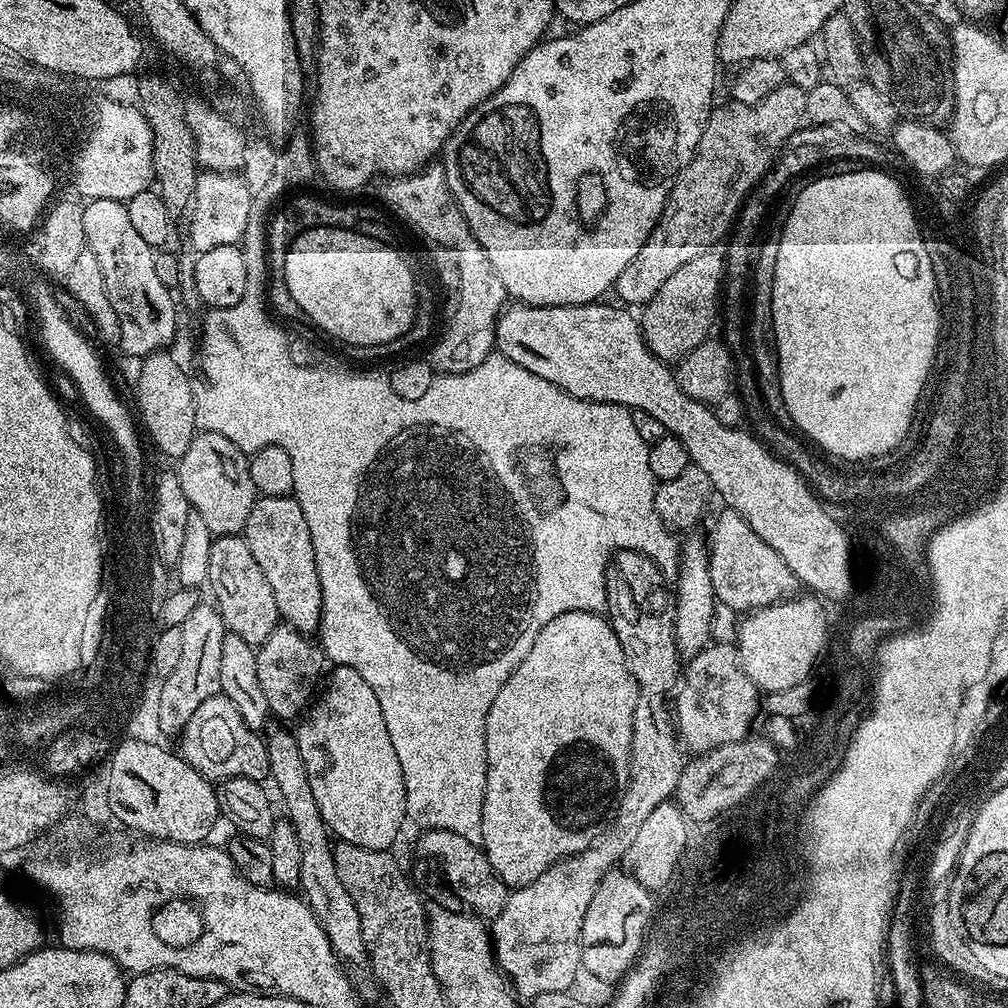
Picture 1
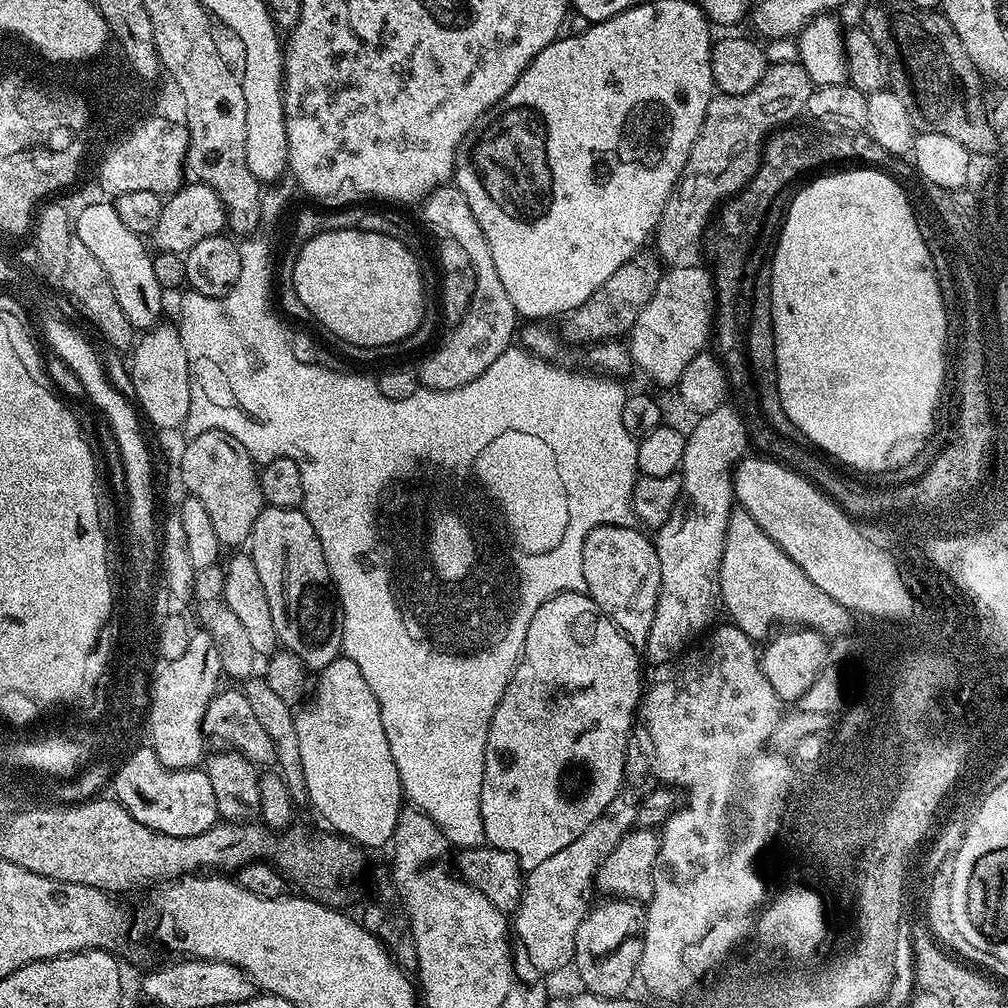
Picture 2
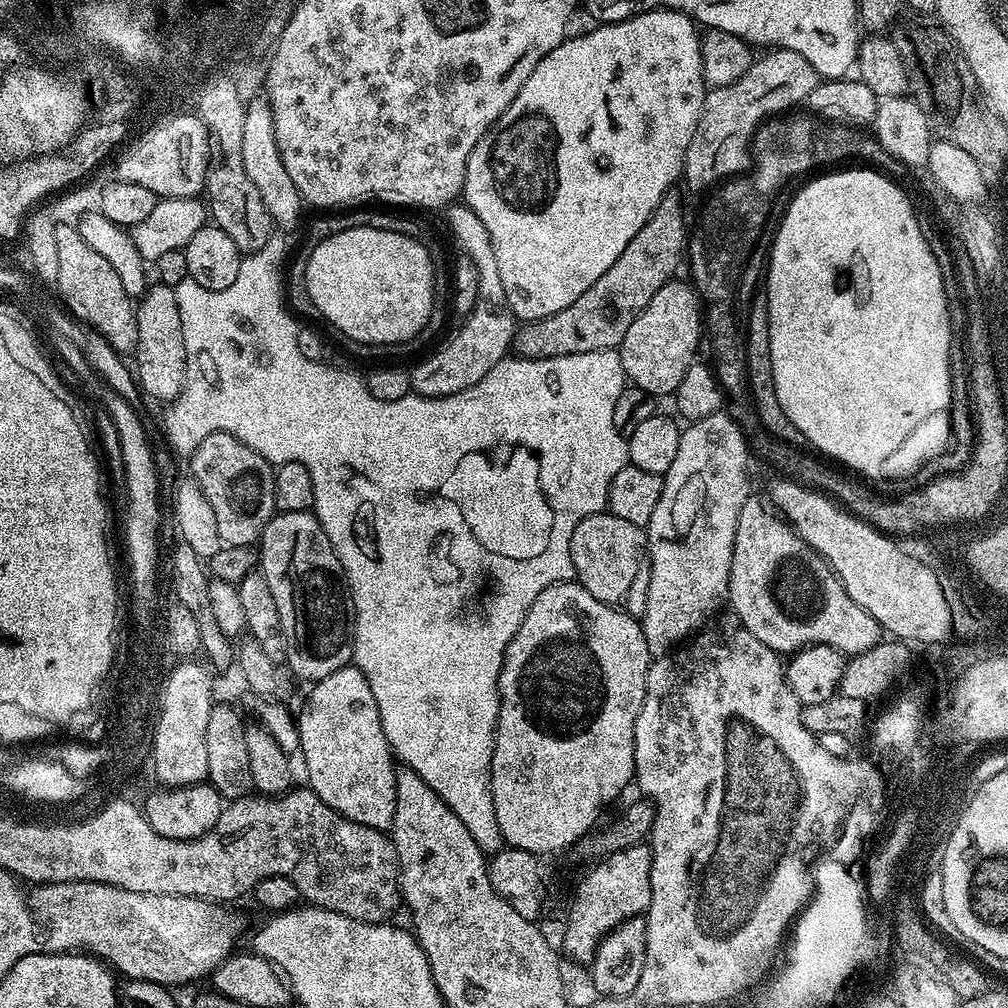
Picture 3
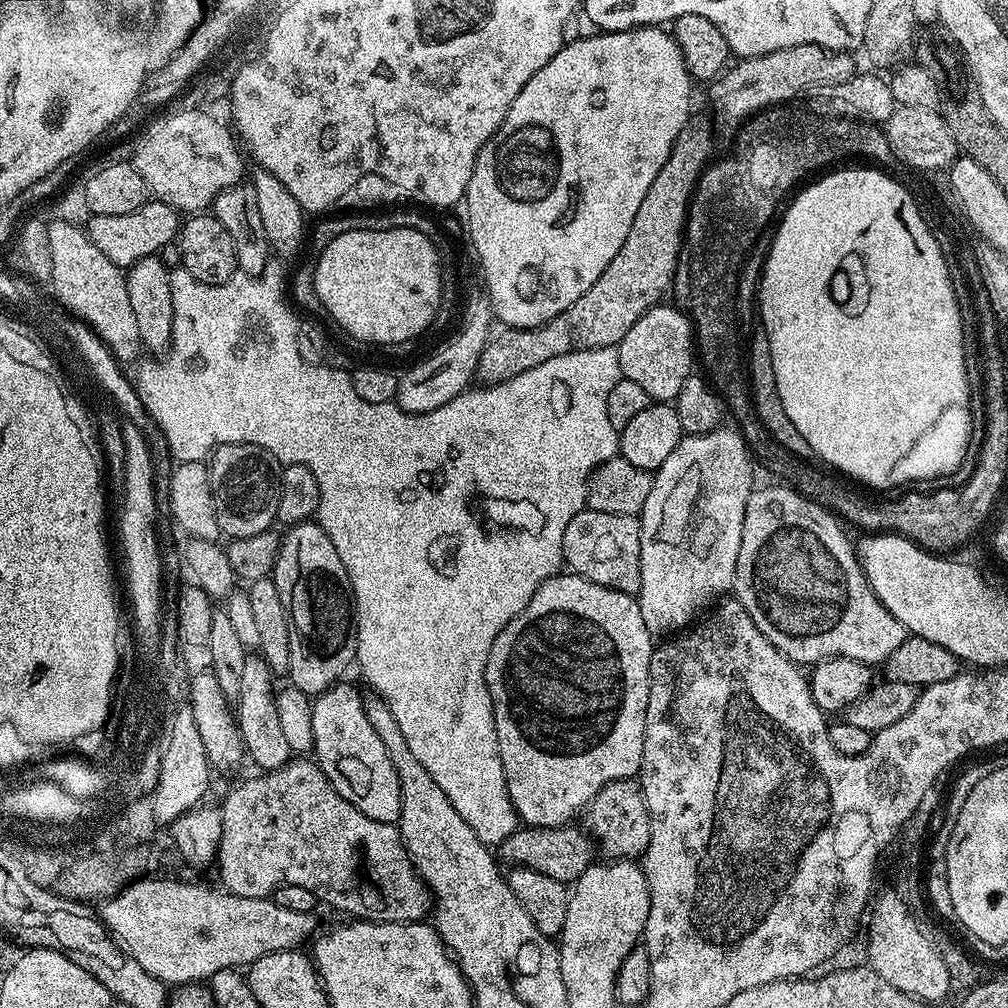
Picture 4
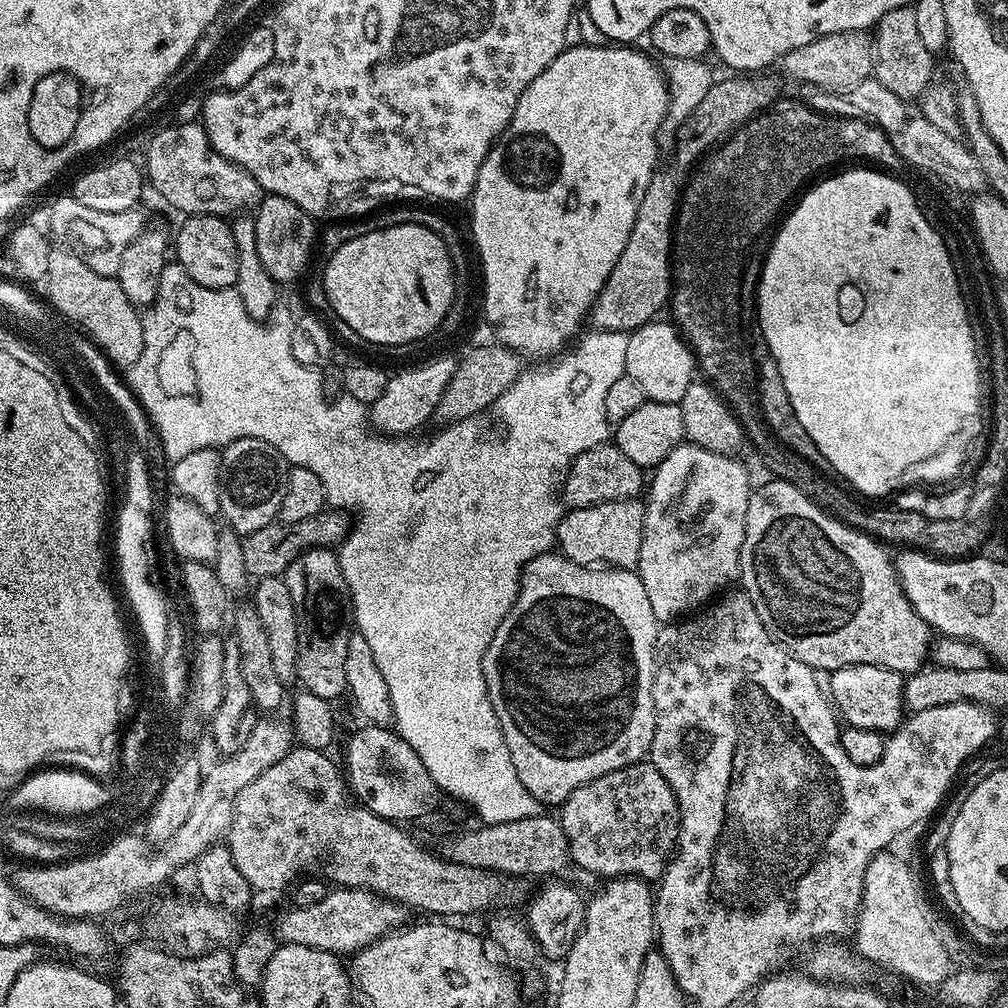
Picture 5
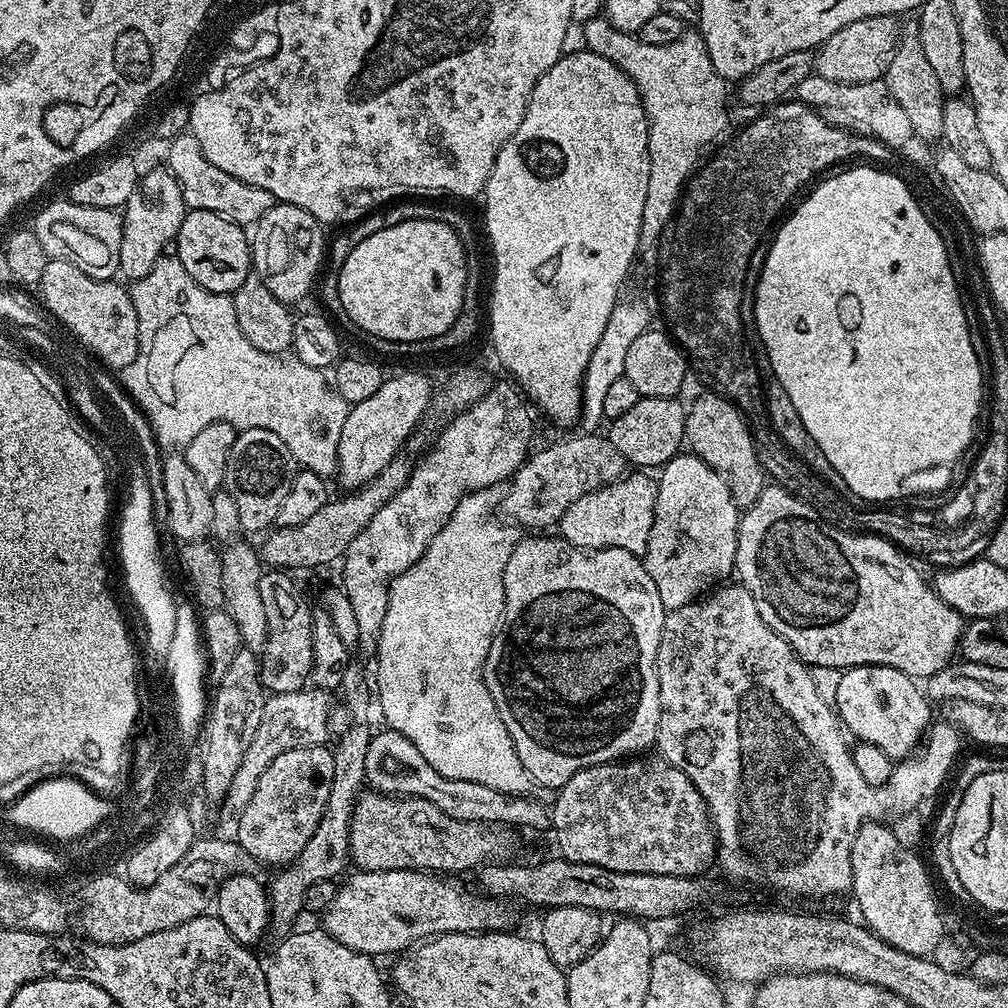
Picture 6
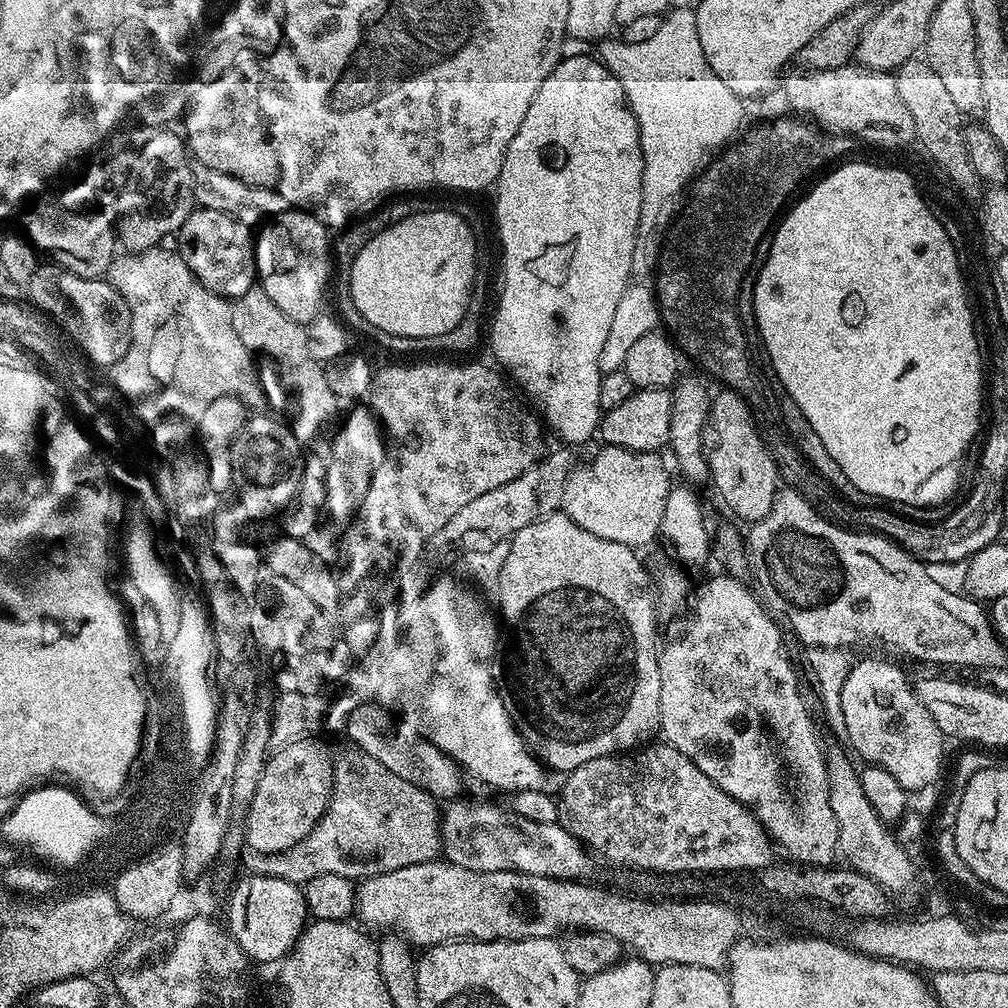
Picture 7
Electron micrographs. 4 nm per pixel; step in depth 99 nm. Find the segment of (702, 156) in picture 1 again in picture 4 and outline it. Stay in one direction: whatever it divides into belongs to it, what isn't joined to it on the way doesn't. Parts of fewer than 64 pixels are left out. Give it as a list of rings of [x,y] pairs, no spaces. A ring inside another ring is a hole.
[[[799,44],[774,50],[770,54],[737,59],[731,67],[711,81],[709,87],[712,89],[708,96],[712,99],[712,108],[716,111],[716,120],[720,123],[721,130],[729,134],[735,133],[743,121],[763,112],[769,106],[792,102],[799,92],[806,91],[811,84],[827,90],[834,84],[846,82],[858,72],[858,67],[850,57],[848,52],[833,52],[821,44]]]

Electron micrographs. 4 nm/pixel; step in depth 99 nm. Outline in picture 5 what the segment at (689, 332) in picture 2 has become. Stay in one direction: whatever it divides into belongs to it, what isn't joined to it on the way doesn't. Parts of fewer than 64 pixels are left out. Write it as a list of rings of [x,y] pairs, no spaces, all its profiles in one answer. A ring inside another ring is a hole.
[[[655,320],[629,333],[625,375],[634,378],[647,401],[679,404],[696,375],[695,357],[679,331],[669,322]]]

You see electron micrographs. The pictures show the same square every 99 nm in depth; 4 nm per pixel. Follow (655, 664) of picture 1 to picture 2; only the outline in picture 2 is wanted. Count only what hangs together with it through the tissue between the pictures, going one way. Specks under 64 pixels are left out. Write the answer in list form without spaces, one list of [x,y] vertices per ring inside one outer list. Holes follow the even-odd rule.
[[[599,524],[586,534],[586,542],[582,546],[582,578],[586,595],[615,622],[618,630],[638,650],[647,645],[660,597],[656,545],[643,534],[636,526]],[[631,786],[625,787],[606,806],[603,814],[589,826],[566,850],[558,850],[546,862],[538,862],[527,873],[524,893],[514,913],[514,936],[524,943],[528,960],[540,972],[556,972],[564,963],[569,963],[576,946],[576,931],[588,915],[588,899],[594,893],[594,877],[605,858],[622,842],[627,832],[637,827],[636,808],[641,802],[641,793]]]

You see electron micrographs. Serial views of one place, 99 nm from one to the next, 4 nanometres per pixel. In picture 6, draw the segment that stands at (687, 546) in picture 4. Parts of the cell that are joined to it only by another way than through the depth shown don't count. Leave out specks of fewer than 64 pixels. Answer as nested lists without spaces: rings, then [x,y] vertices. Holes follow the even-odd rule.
[[[682,452],[664,465],[656,485],[654,526],[650,526],[650,542],[642,557],[650,578],[654,578],[654,586],[658,586],[658,598],[662,598],[664,609],[671,610],[691,604],[709,590],[715,589],[723,581],[720,580],[723,576],[733,575],[741,515],[741,509],[736,507],[730,494],[728,483],[701,459]]]

